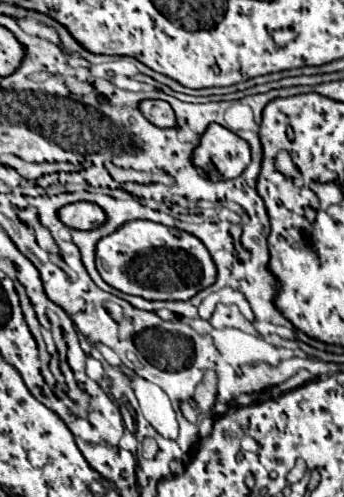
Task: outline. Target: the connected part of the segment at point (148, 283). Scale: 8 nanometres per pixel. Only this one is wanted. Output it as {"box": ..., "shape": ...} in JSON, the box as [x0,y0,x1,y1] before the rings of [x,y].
{"box":[95,221,217,301],"shape":[[[129,221],[101,239],[95,263],[111,287],[143,299],[187,301],[217,279],[217,267],[209,251],[195,235],[153,221]]]}

